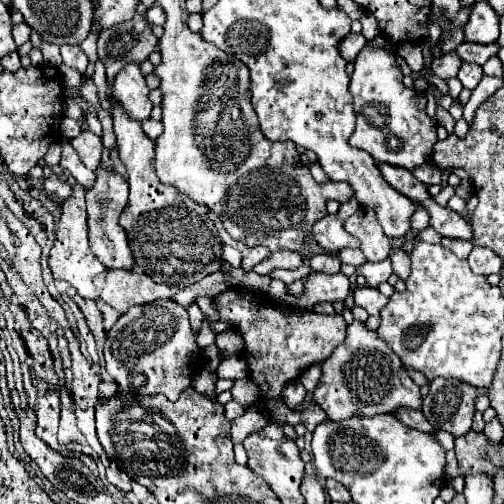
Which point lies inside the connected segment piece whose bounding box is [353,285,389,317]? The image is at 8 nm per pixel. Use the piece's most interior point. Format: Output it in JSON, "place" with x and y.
{"place":[371,300]}

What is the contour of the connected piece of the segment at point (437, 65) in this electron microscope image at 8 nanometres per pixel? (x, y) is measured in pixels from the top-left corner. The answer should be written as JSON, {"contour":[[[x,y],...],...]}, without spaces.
{"contour":[[[443,53],[441,57],[435,57],[433,63],[431,63],[431,71],[439,79],[451,79],[451,77],[455,77],[457,71],[459,71],[459,67],[461,67],[461,59],[455,53],[453,55],[451,53]]]}

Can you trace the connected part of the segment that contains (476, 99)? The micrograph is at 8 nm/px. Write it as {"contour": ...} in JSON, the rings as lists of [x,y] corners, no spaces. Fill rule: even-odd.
{"contour":[[[483,75],[481,83],[473,89],[471,99],[465,103],[463,119],[465,119],[467,123],[471,123],[473,117],[475,117],[475,109],[477,109],[485,99],[489,99],[497,89],[501,89],[501,87],[503,87],[503,79],[501,79],[501,77],[487,77],[487,75]]]}

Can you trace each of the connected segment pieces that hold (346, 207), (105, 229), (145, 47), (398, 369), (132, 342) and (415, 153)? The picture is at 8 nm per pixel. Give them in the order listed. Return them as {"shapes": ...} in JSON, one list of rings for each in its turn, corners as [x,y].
{"shapes":[[[[349,199],[347,203],[341,205],[341,209],[335,215],[325,215],[313,225],[313,235],[317,243],[327,251],[327,253],[339,253],[345,247],[357,249],[361,243],[353,239],[343,227],[343,223],[359,209],[359,203],[355,199]]],[[[99,165],[95,169],[93,187],[85,189],[87,215],[89,215],[89,243],[91,243],[91,249],[97,255],[97,259],[109,269],[131,269],[131,265],[133,265],[133,255],[131,255],[131,249],[127,243],[127,235],[117,223],[123,207],[127,205],[127,195],[129,195],[127,181],[119,173],[109,171],[103,165]]],[[[135,15],[129,23],[115,25],[109,31],[101,31],[97,41],[99,59],[105,65],[107,81],[113,81],[121,65],[141,63],[155,51],[157,37],[151,33],[143,15]]],[[[353,321],[347,325],[345,343],[323,361],[323,377],[313,391],[313,401],[321,405],[327,419],[341,421],[351,415],[371,417],[377,413],[393,413],[397,407],[419,409],[421,393],[391,347],[377,339],[375,331],[367,331],[365,323]]],[[[159,299],[149,305],[135,305],[107,333],[105,367],[121,391],[139,395],[163,393],[175,401],[189,387],[195,371],[203,367],[203,349],[195,343],[187,311],[171,299]]],[[[365,43],[355,59],[349,91],[357,115],[357,125],[349,139],[353,147],[365,149],[377,163],[389,163],[409,171],[427,161],[437,141],[437,125],[427,117],[425,93],[403,85],[401,69],[387,49]]]]}

